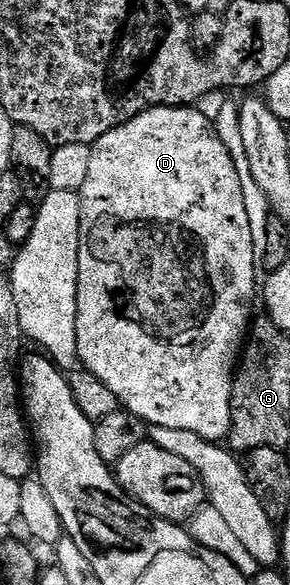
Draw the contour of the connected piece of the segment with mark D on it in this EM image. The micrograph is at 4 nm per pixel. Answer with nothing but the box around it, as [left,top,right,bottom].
[77,106,257,442]

